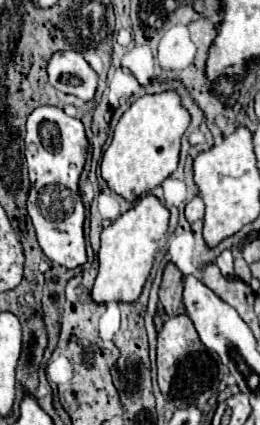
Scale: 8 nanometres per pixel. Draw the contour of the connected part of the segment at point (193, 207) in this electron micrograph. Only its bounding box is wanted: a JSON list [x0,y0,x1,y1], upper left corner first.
[184,196,204,224]

